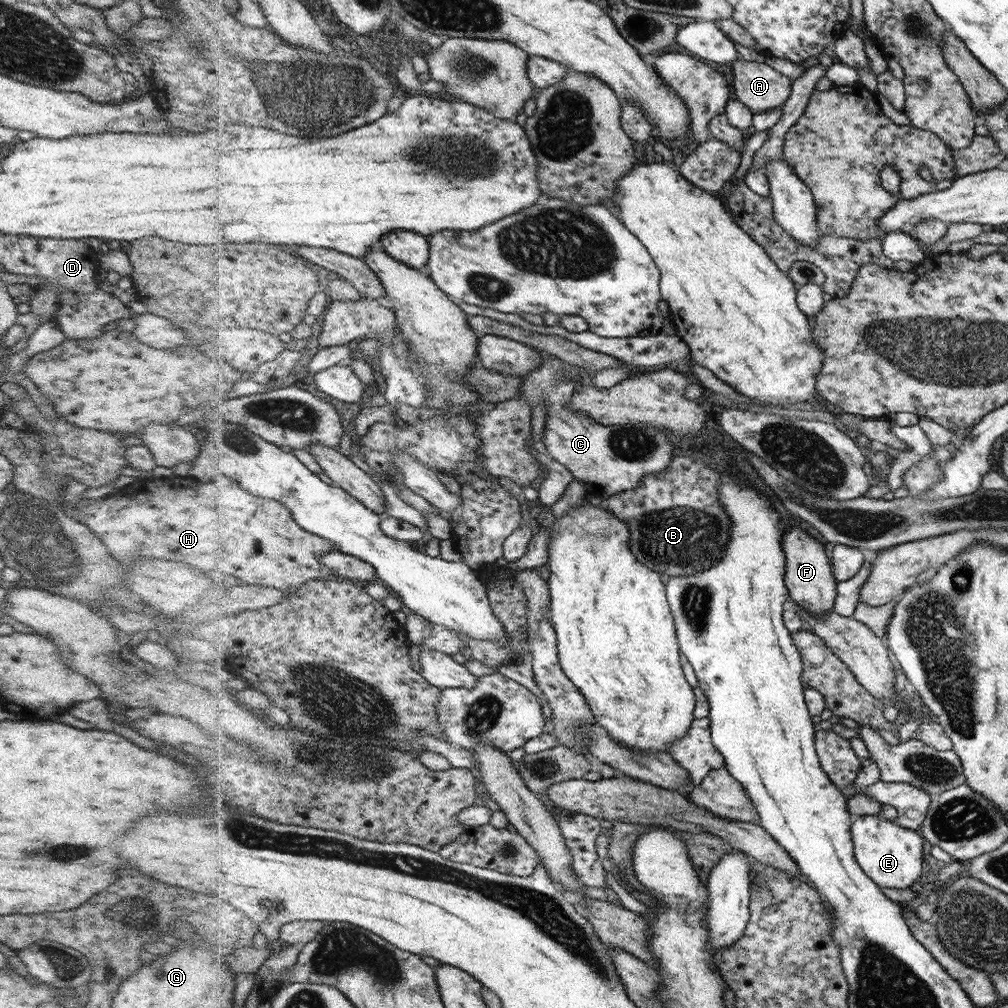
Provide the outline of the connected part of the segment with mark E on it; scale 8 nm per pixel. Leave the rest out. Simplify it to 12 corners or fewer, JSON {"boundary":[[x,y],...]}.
{"boundary":[[853,818],[855,856],[881,888],[922,874],[920,831]]}

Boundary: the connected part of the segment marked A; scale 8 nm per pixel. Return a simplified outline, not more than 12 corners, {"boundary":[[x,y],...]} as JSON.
{"boundary":[[740,58],[734,94],[752,113],[782,108],[791,78]]}

